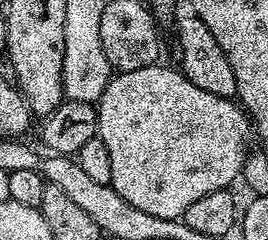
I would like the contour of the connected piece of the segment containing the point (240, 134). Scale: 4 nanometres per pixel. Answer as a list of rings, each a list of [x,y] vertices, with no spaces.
[[[158,63],[151,67],[139,67],[139,71],[127,71],[110,76],[107,87],[103,91],[101,100],[96,102],[97,106],[97,136],[107,143],[107,152],[111,154],[111,179],[113,189],[131,203],[131,207],[139,207],[139,211],[147,211],[147,215],[159,215],[159,219],[181,219],[184,218],[187,207],[191,203],[203,199],[203,195],[211,195],[211,191],[229,189],[232,181],[240,178],[241,168],[247,154],[250,152],[249,137],[251,141],[251,122],[249,114],[241,108],[236,100],[211,95],[211,91],[203,91],[203,87],[195,87],[191,79],[187,79],[180,68],[168,69],[165,63]]]

